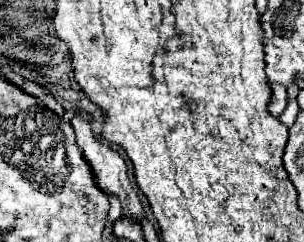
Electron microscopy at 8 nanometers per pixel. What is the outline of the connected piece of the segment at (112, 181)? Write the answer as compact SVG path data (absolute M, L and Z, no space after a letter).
M76 108L76 110L74 110L74 116L72 116L72 120L70 120L70 124L74 126L78 146L82 148L86 160L90 160L90 166L94 168L94 174L98 176L98 184L100 184L102 192L106 192L106 194L118 194L120 200L122 200L124 214L128 214L128 216L132 216L132 218L136 218L136 220L142 220L142 204L140 204L140 200L138 200L136 190L134 190L132 184L130 184L128 166L126 166L124 158L120 156L120 152L116 152L114 148L102 144L102 140L92 132L92 116L90 116L90 112Z

